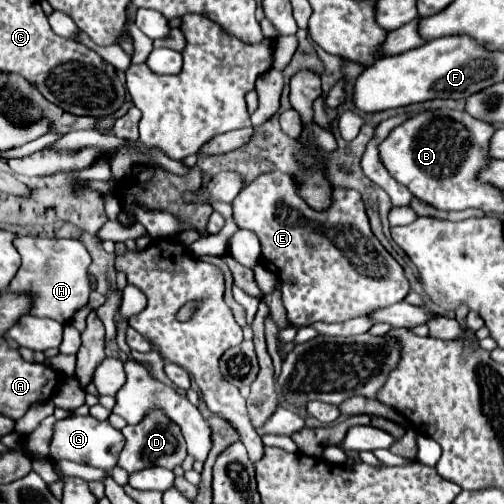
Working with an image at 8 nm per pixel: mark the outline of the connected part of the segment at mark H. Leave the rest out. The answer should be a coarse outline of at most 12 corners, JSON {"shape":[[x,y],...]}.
{"shape":[[16,237],[6,291],[32,289],[36,317],[68,325],[90,297],[78,239]]}

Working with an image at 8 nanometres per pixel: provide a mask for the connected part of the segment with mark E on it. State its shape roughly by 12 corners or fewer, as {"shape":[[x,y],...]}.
{"shape":[[292,175],[232,201],[292,325],[346,321],[410,287],[362,195],[316,211]]}

